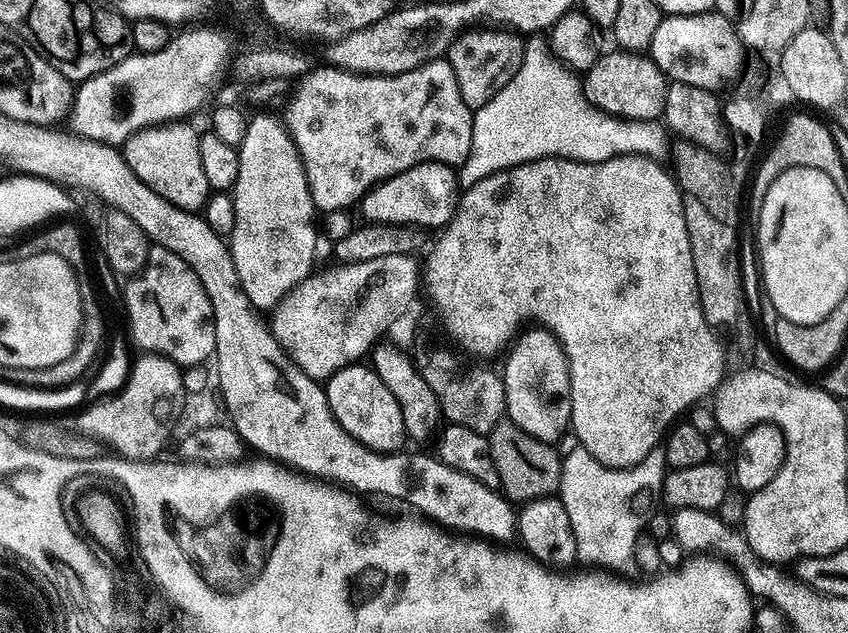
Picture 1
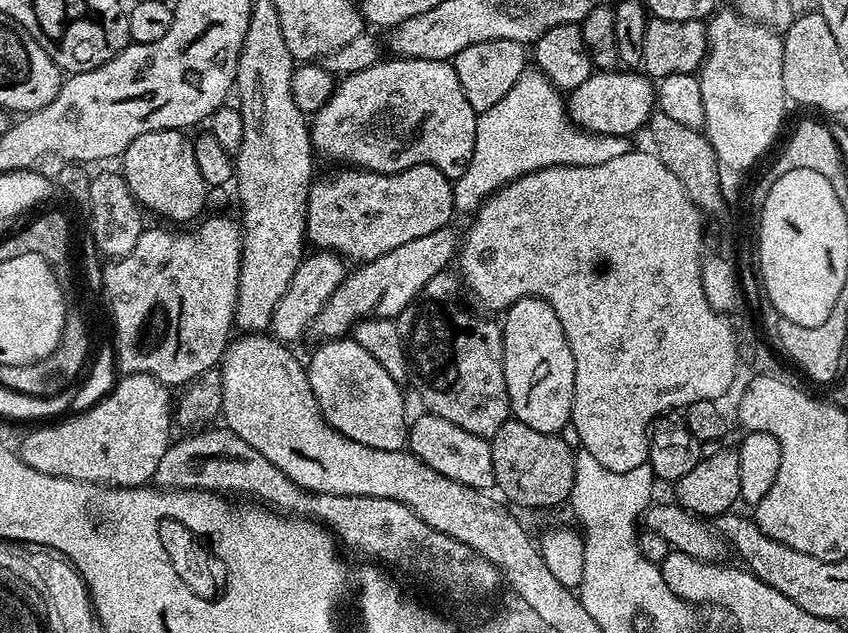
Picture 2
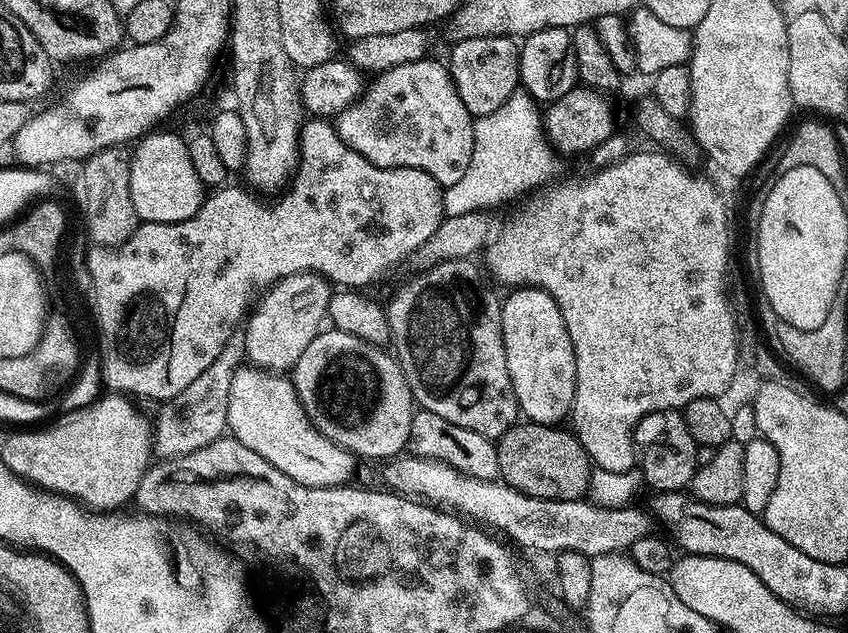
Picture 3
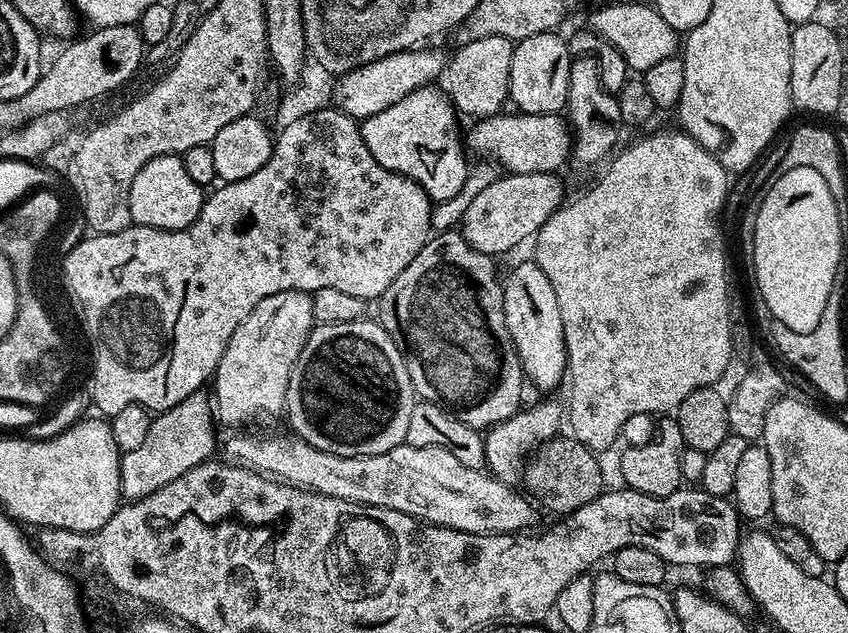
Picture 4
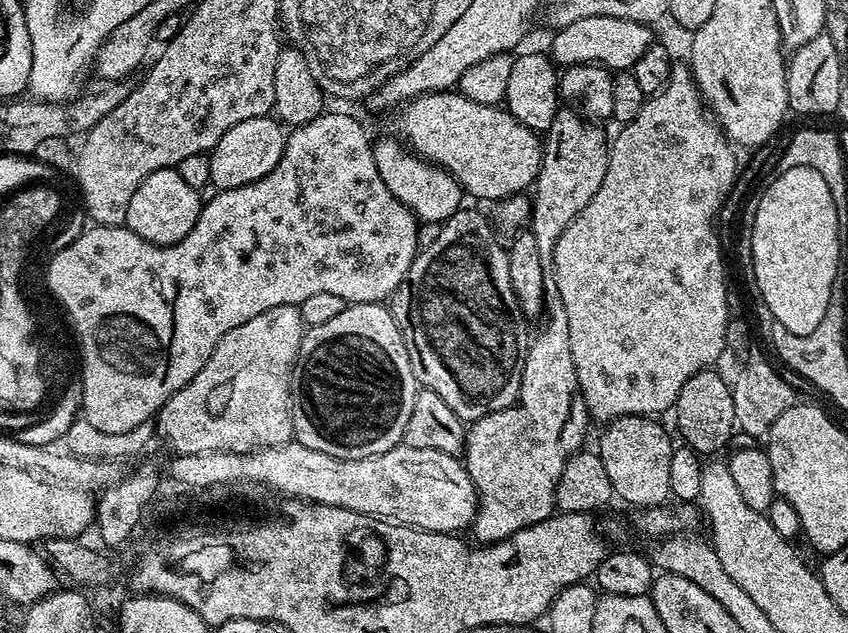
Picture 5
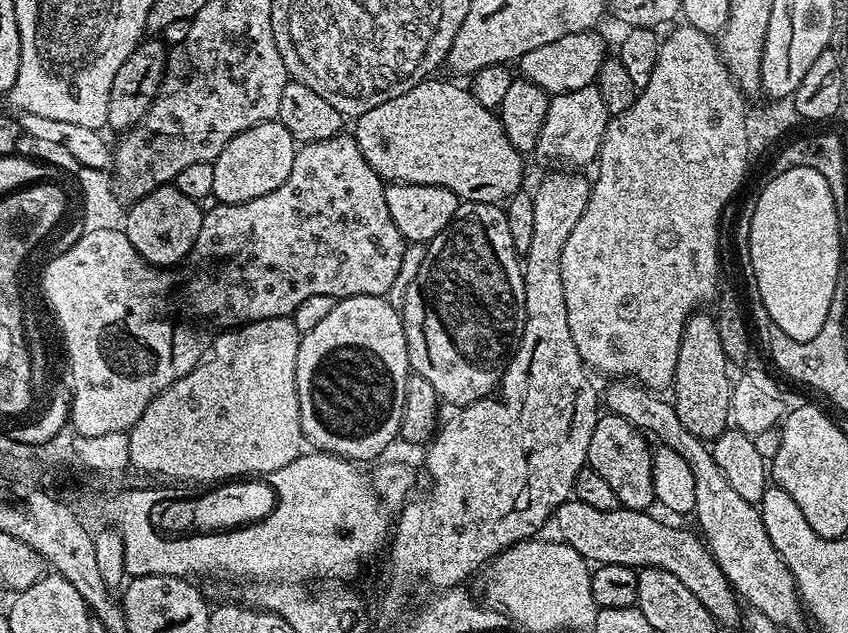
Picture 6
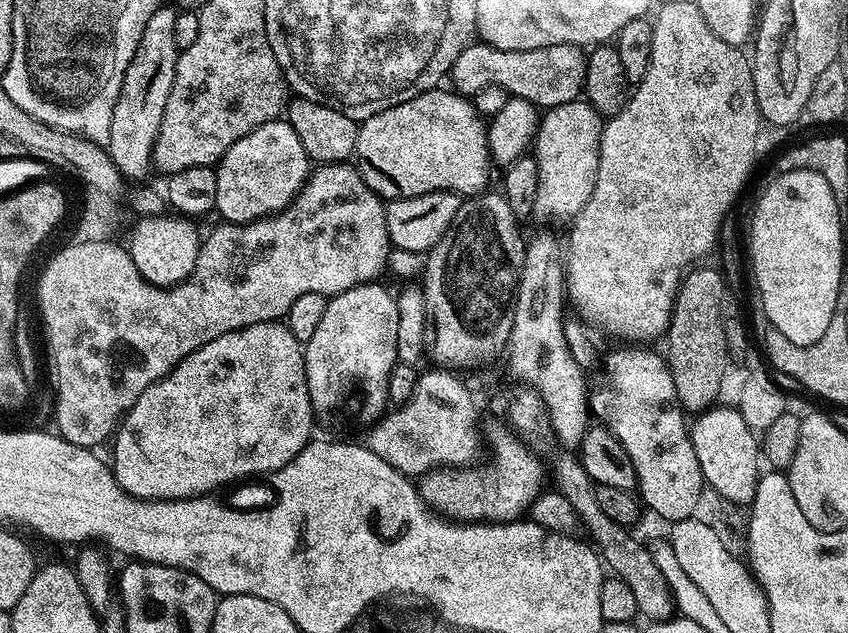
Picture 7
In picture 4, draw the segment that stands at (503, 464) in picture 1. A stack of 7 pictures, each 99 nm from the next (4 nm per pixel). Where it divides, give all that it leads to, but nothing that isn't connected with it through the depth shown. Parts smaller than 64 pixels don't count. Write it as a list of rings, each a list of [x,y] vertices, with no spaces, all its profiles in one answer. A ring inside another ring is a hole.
[[[557,434],[540,444],[528,456],[522,473],[522,484],[528,487],[527,495],[541,509],[560,512],[556,514],[567,514],[586,506],[586,502],[594,502],[606,488],[604,472],[596,461],[597,453],[575,439],[563,440],[562,437]]]

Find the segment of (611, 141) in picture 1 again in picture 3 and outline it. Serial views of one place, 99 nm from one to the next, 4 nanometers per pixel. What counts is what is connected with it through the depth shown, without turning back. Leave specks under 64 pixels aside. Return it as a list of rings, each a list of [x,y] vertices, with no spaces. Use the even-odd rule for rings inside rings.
[[[518,90],[494,114],[475,117],[472,129],[474,154],[470,166],[459,182],[443,189],[445,216],[490,210],[494,204],[555,174],[557,157],[545,137],[541,109],[527,92]]]

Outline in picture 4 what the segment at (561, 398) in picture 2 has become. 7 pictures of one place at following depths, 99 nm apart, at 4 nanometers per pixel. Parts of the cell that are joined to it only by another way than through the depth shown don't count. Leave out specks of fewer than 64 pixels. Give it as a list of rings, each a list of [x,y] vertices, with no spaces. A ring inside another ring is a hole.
[[[528,258],[512,268],[508,277],[503,277],[504,313],[506,314],[506,330],[510,330],[510,338],[516,347],[520,365],[529,385],[542,391],[561,387],[568,371],[568,355],[562,330],[562,310],[558,310],[558,298],[554,298],[554,286],[550,286],[550,278],[542,274],[535,259]]]

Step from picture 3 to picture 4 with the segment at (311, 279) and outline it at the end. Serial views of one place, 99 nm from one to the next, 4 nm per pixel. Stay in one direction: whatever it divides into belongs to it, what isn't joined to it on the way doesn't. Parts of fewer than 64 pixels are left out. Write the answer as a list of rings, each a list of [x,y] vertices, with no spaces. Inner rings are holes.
[[[302,290],[270,294],[270,298],[262,298],[246,314],[238,330],[234,330],[234,338],[230,338],[216,375],[210,381],[215,419],[221,425],[244,424],[247,420],[260,420],[285,411],[294,362],[298,362],[298,354],[302,354],[302,346],[306,346],[315,324],[312,297]]]

